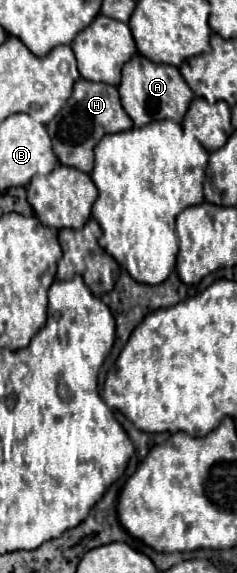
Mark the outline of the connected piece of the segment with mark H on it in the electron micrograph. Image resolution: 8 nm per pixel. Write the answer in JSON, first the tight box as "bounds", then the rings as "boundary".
{"bounds":[47,78,133,170],"boundary":[[[79,78],[75,82],[67,106],[47,124],[49,136],[53,140],[53,152],[57,154],[59,162],[79,170],[93,168],[93,150],[97,142],[105,136],[105,132],[123,132],[127,128],[133,128],[133,120],[123,110],[117,88],[111,84],[91,82],[85,78]]]}

